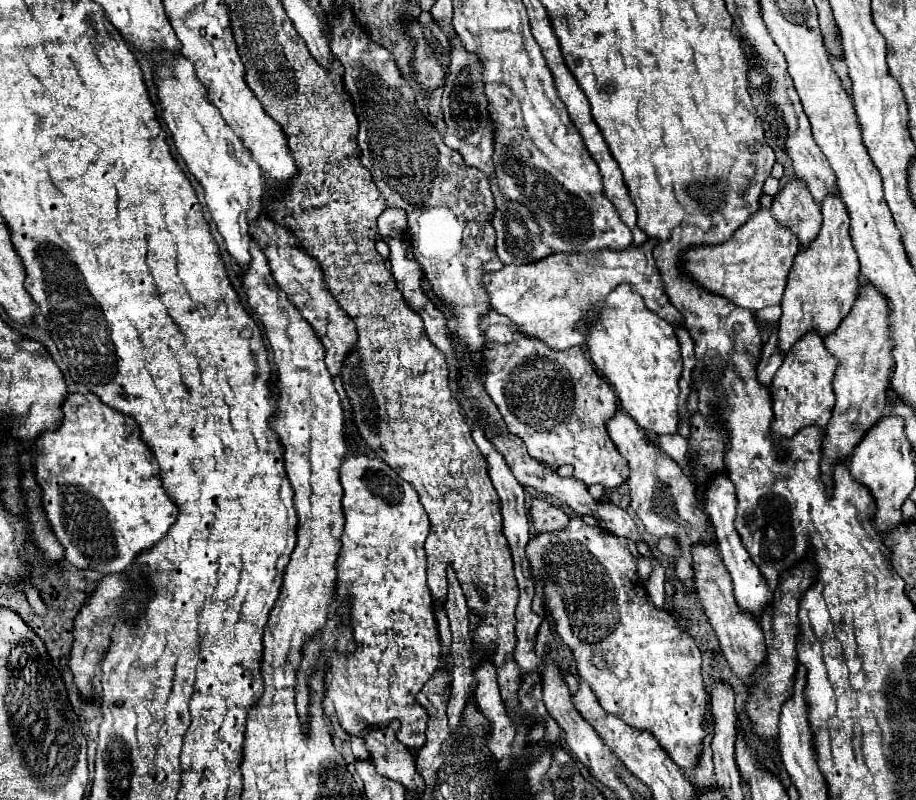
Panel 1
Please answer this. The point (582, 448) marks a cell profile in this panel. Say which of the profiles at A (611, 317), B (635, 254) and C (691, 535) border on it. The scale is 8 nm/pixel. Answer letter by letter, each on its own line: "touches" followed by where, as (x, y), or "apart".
A: touches (603, 376)
B: touches (532, 338)
C: touches (615, 446)

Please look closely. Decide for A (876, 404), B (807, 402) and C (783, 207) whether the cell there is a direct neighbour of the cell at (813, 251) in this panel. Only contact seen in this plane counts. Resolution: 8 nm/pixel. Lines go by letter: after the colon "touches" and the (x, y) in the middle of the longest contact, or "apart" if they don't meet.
A: touches (849, 310)
B: touches (802, 336)
C: touches (819, 228)

